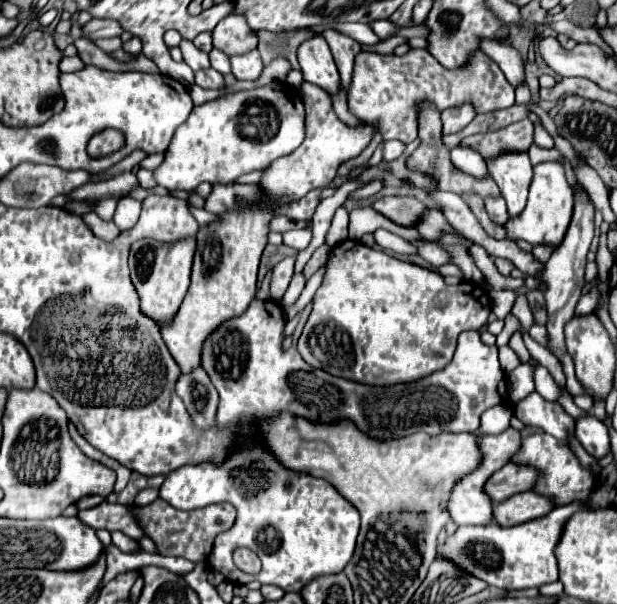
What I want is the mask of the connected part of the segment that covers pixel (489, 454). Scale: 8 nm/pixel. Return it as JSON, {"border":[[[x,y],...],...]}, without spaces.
{"border":[[[509,428],[499,436],[477,436],[477,440],[481,440],[481,452],[485,452],[485,460],[483,466],[473,472],[473,476],[491,476],[521,450],[521,436],[515,428]]]}

